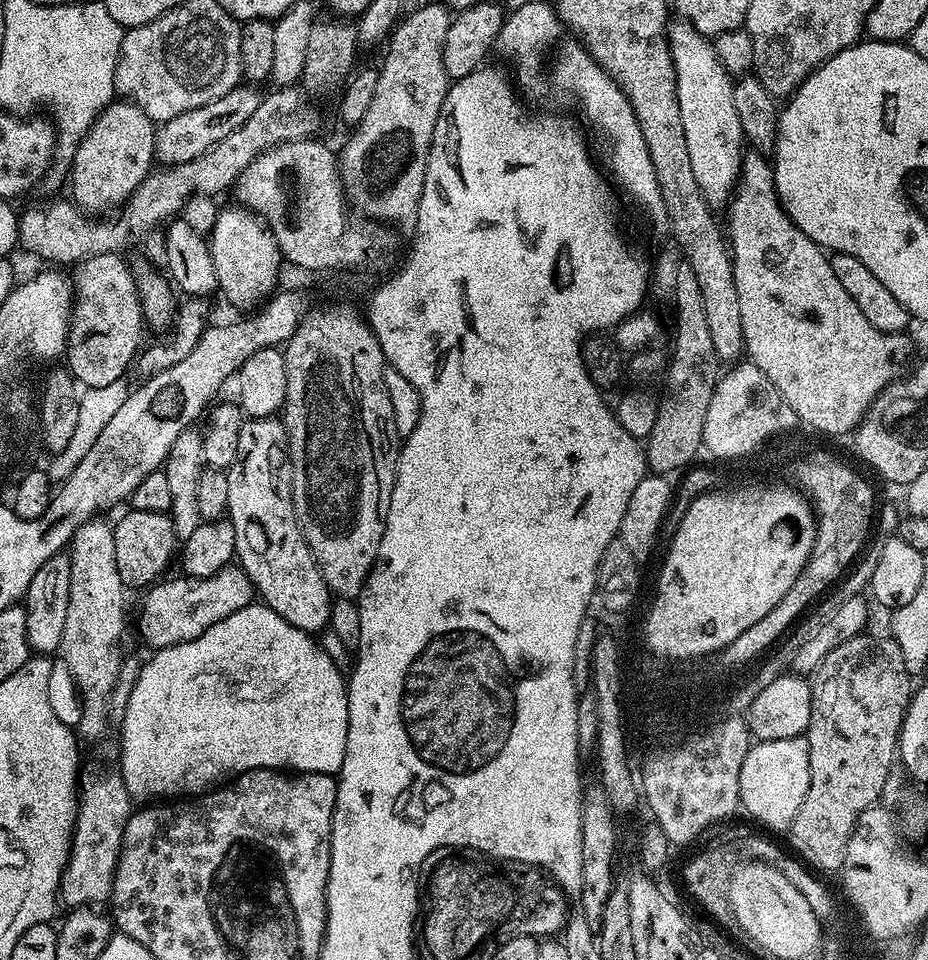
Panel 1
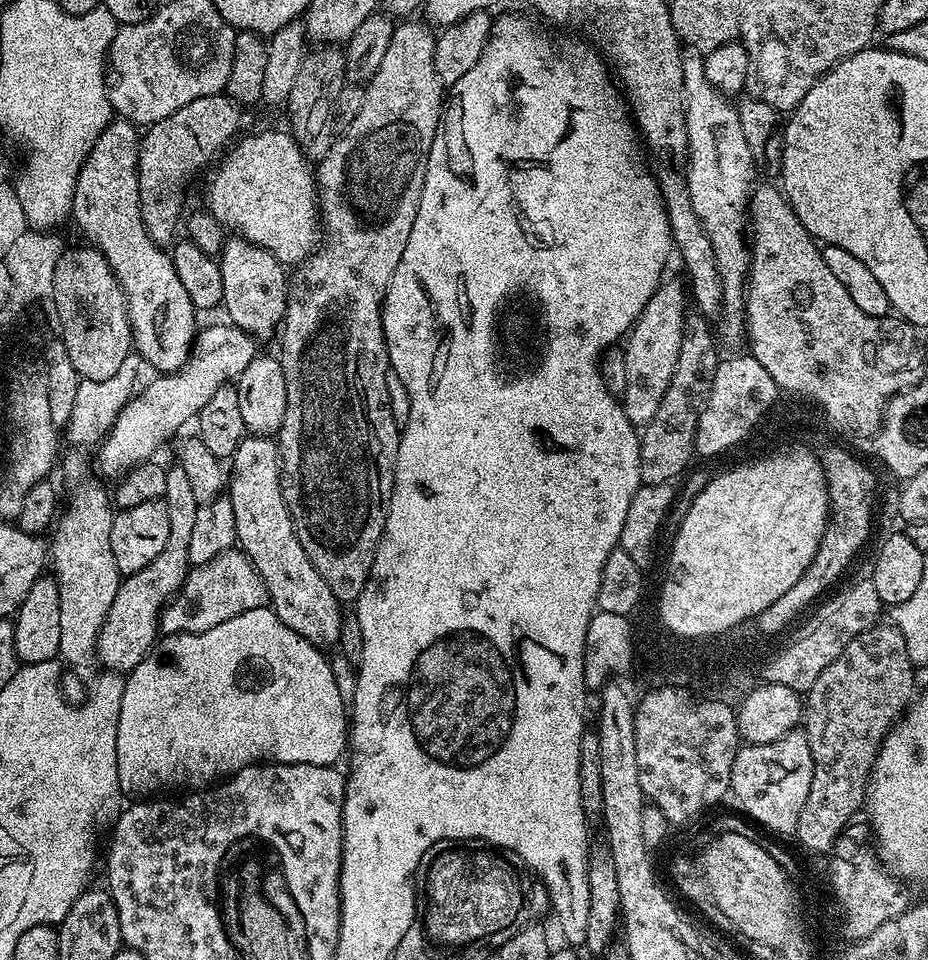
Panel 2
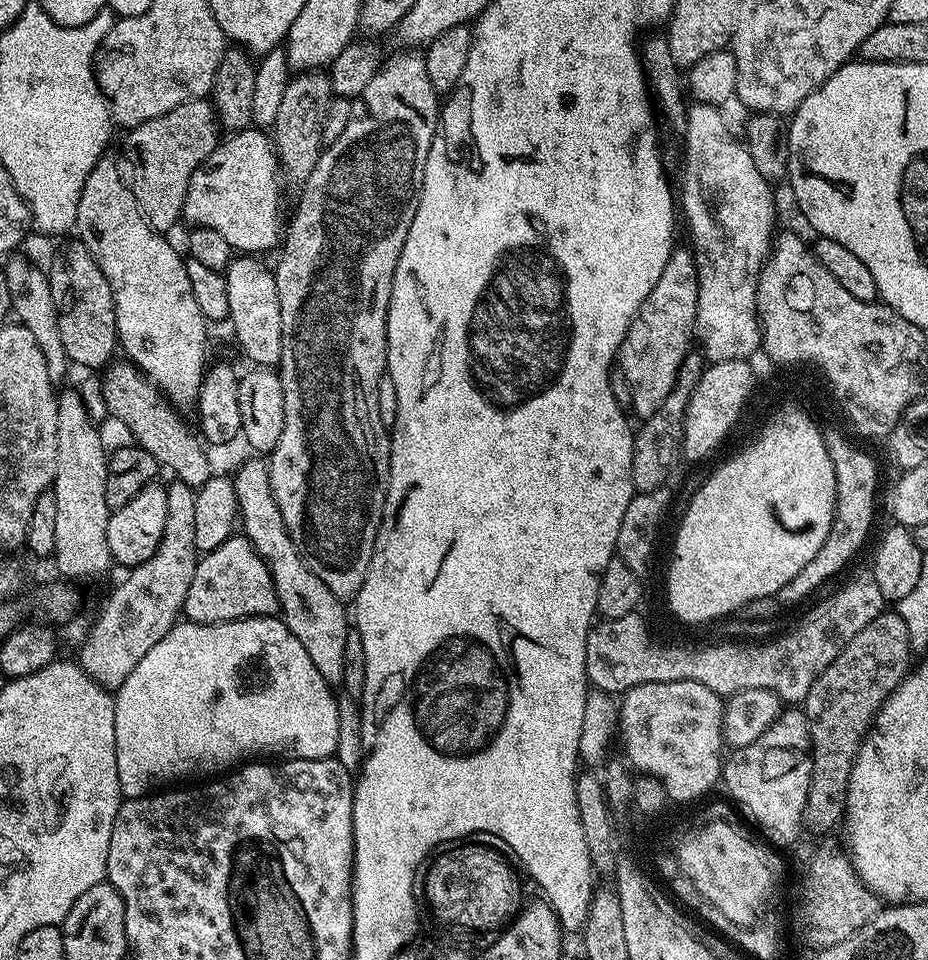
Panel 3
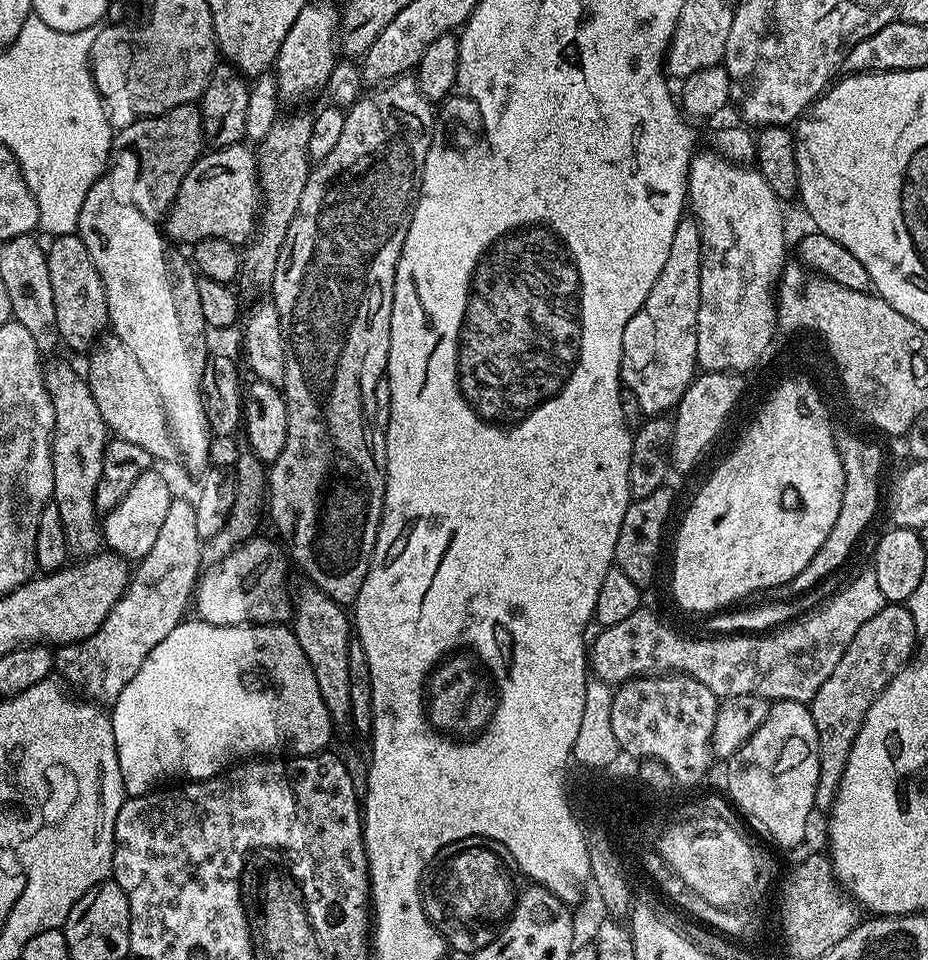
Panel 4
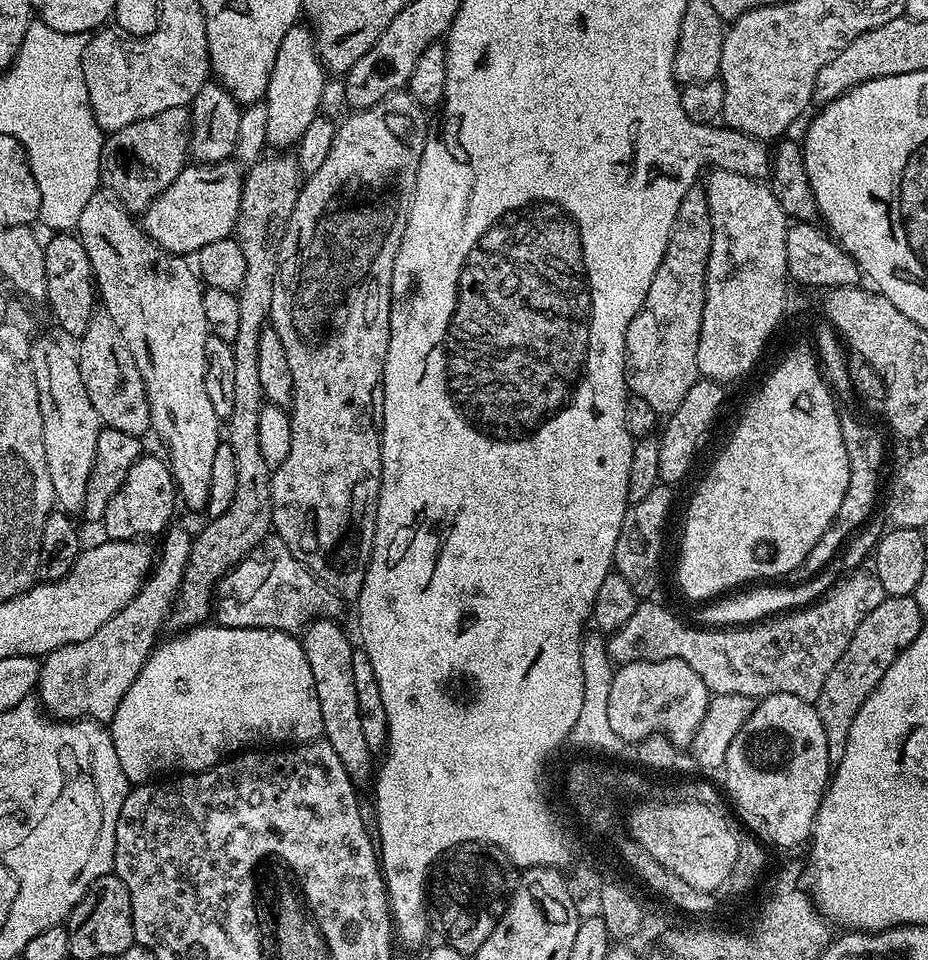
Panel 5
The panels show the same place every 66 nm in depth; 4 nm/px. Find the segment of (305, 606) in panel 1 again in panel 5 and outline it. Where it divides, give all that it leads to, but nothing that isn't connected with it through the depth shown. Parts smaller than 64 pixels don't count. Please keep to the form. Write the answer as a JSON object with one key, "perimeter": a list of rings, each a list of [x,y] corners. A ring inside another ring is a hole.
{"perimeter":[[[313,620],[302,632],[306,662],[310,662],[310,674],[314,674],[314,690],[318,690],[318,706],[322,709],[323,739],[334,746],[334,754],[342,758],[346,774],[352,783],[363,786],[369,783],[374,772],[374,753],[362,731],[362,714],[358,714],[358,694],[354,691],[354,645],[339,628],[336,620]]]}

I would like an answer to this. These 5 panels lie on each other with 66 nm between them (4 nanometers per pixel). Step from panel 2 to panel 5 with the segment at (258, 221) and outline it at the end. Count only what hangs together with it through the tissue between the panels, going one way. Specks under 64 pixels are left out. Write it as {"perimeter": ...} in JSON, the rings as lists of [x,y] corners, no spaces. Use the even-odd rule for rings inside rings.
{"perimeter":[[[232,160],[217,164],[189,163],[143,213],[142,227],[146,235],[159,248],[183,257],[199,252],[209,242],[229,239],[236,231],[240,195],[244,189],[239,170]]]}

